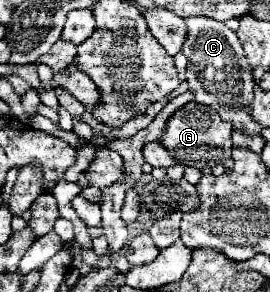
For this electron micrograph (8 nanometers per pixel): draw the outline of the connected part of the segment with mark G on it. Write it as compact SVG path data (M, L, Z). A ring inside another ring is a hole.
M189 102L181 106L165 124L161 142L171 156L175 156L177 164L195 166L195 168L213 168L217 164L223 164L231 158L231 124L223 122L219 114L213 108L207 108L197 102Z

